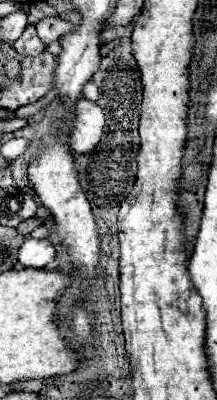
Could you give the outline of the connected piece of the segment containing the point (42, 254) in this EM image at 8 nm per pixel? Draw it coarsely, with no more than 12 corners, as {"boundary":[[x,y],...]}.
{"boundary":[[27,238],[17,260],[25,268],[43,268],[55,258],[49,240]]}

